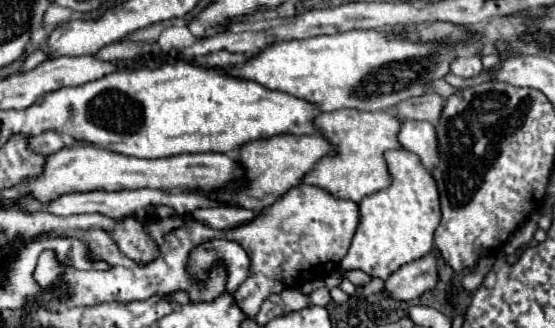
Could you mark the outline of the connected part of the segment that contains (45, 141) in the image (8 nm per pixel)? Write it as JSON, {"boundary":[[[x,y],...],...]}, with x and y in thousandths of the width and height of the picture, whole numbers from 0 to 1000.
{"boundary":[[[79,402],[72,415],[54,421],[54,451],[86,476],[86,470],[97,470],[101,457],[115,451],[115,439],[112,439],[112,427],[97,402]]]}

